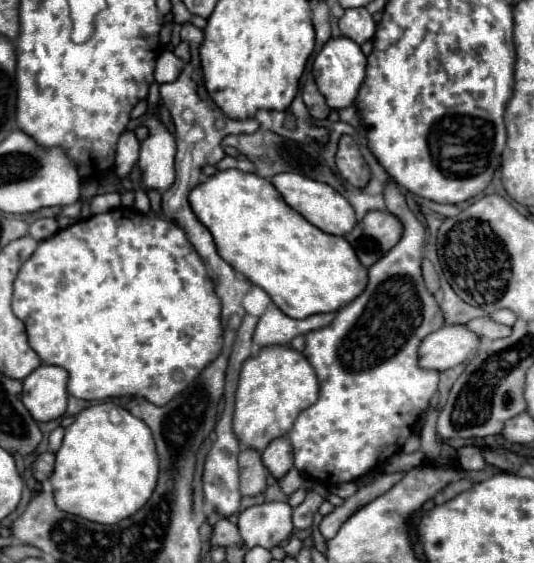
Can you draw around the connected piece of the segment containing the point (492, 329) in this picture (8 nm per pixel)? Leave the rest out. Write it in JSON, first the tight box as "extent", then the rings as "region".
{"extent":[467,315,511,339],"region":[[[487,315],[477,317],[477,319],[471,319],[471,321],[467,323],[467,329],[473,331],[475,335],[487,337],[487,339],[503,339],[503,337],[509,337],[509,335],[511,335],[511,327],[493,323]]]}

